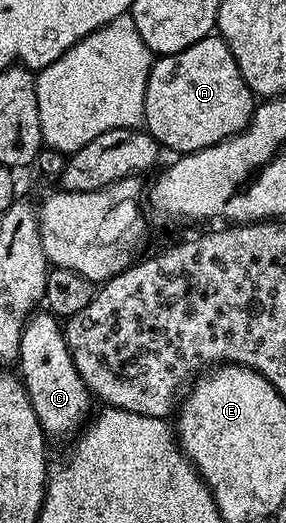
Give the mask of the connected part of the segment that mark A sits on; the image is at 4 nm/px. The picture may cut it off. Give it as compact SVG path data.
M212 34L185 50L174 52L172 56L159 56L152 63L149 82L145 86L143 119L146 131L164 149L172 148L175 154L186 154L200 152L202 148L208 148L242 132L251 123L251 115L256 107L257 97L245 78L241 78L241 70L229 46L218 35Z

